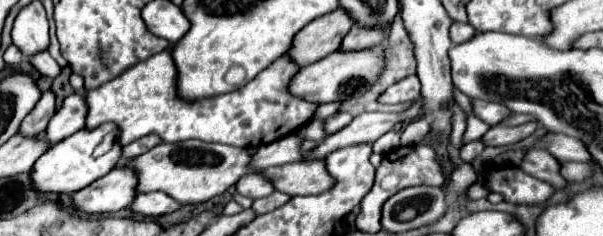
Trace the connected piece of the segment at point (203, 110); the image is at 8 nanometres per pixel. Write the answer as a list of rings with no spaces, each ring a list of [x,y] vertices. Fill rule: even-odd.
[[[168,48],[140,62],[138,66],[128,68],[128,72],[122,72],[122,76],[116,76],[94,90],[84,90],[82,96],[86,98],[88,106],[86,128],[92,130],[104,122],[114,122],[120,130],[116,140],[122,146],[146,134],[158,134],[164,142],[198,138],[202,142],[258,148],[260,144],[270,144],[292,134],[312,118],[316,104],[290,96],[286,90],[296,72],[298,66],[288,60],[288,56],[282,56],[240,90],[190,104],[176,96],[176,66]]]

